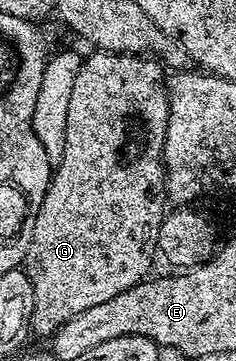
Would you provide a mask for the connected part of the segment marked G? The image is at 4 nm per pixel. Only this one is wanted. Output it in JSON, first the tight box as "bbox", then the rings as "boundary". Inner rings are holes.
{"bbox":[23,51,169,335],"boundary":[[[104,51],[90,52],[90,57],[86,56],[81,62],[81,70],[79,75],[75,75],[75,88],[71,91],[71,104],[67,106],[67,131],[65,132],[65,146],[63,147],[63,155],[61,156],[59,166],[54,170],[52,178],[49,182],[49,190],[45,193],[43,203],[39,207],[39,211],[35,215],[35,227],[31,231],[31,243],[29,250],[25,253],[23,268],[25,273],[31,279],[31,287],[35,291],[35,307],[33,308],[33,324],[32,328],[37,329],[46,335],[52,335],[57,330],[63,328],[71,319],[75,319],[77,315],[83,311],[87,311],[87,307],[96,307],[98,303],[107,303],[107,299],[115,299],[115,295],[119,295],[123,291],[127,291],[131,287],[135,287],[139,282],[146,280],[150,276],[149,268],[153,265],[153,256],[158,256],[159,250],[157,240],[159,239],[159,231],[161,225],[165,222],[167,216],[167,170],[165,167],[165,136],[167,135],[167,127],[169,126],[169,98],[157,84],[161,81],[161,73],[163,74],[163,65],[160,60],[154,59],[148,55],[124,55],[121,53],[107,53]]]}

